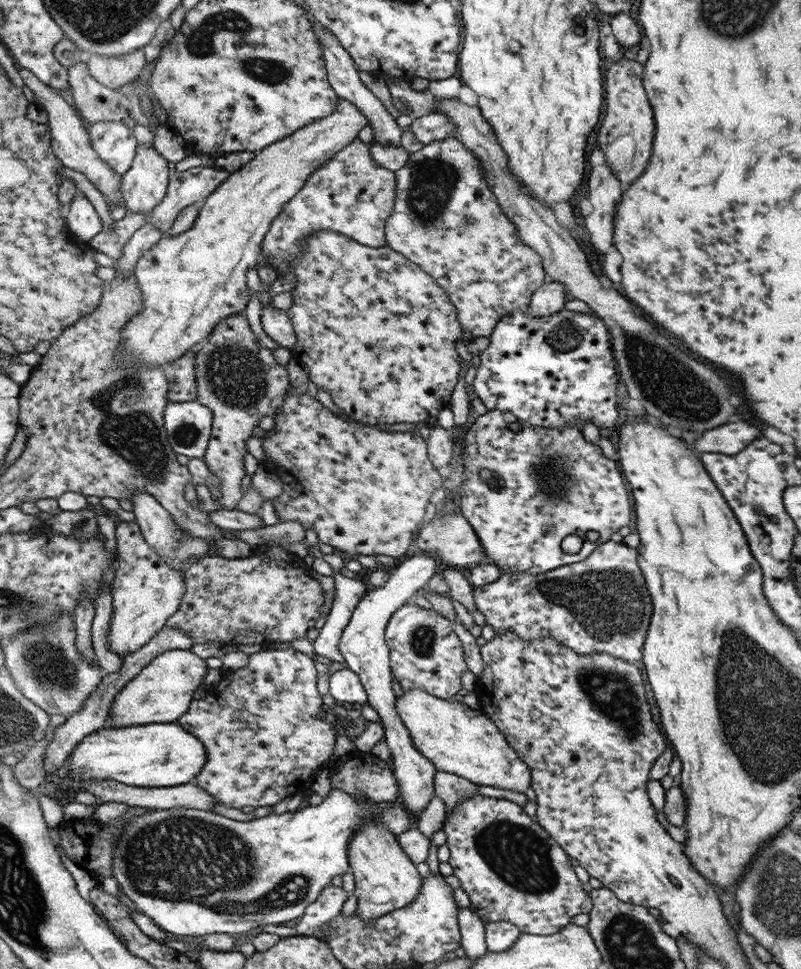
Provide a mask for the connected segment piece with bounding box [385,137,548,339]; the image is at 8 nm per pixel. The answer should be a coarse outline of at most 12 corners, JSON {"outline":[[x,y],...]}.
{"outline":[[454,137],[395,172],[387,245],[466,339],[548,280]]}

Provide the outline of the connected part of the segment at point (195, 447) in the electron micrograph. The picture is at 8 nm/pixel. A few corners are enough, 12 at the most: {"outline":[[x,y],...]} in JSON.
{"outline":[[197,399],[170,401],[165,429],[174,450],[204,458],[213,411]]}

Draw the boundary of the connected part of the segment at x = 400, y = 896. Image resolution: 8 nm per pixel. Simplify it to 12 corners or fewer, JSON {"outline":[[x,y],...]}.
{"outline":[[382,822],[349,844],[366,923],[405,907],[422,877]]}

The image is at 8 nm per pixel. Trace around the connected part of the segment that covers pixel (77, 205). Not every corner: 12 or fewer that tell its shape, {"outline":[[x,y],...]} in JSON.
{"outline":[[78,193],[67,225],[82,243],[104,229],[96,207]]}

